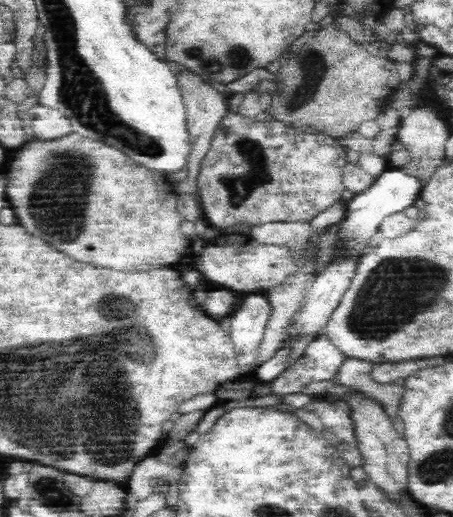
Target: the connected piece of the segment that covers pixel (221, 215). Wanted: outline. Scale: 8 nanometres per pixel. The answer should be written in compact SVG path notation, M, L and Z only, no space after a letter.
M228 112L218 122L198 178L199 201L202 214L210 226L221 230L224 226L251 221L253 225L269 222L311 222L321 212L329 210L335 202L342 200L344 184L341 172L347 164L346 154L335 139L317 136L313 132L295 134L297 130L282 122L247 120Z

